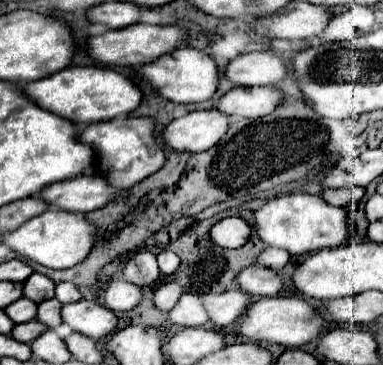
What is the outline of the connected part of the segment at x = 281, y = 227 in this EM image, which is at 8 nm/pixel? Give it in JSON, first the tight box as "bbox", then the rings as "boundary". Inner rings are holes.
{"bbox":[254,194,350,256],"boundary":[[[284,194],[276,196],[274,200],[268,200],[262,208],[254,212],[254,230],[266,246],[284,248],[292,256],[300,256],[322,248],[342,246],[348,238],[350,224],[348,224],[348,212],[344,208],[328,206],[320,196]]]}

